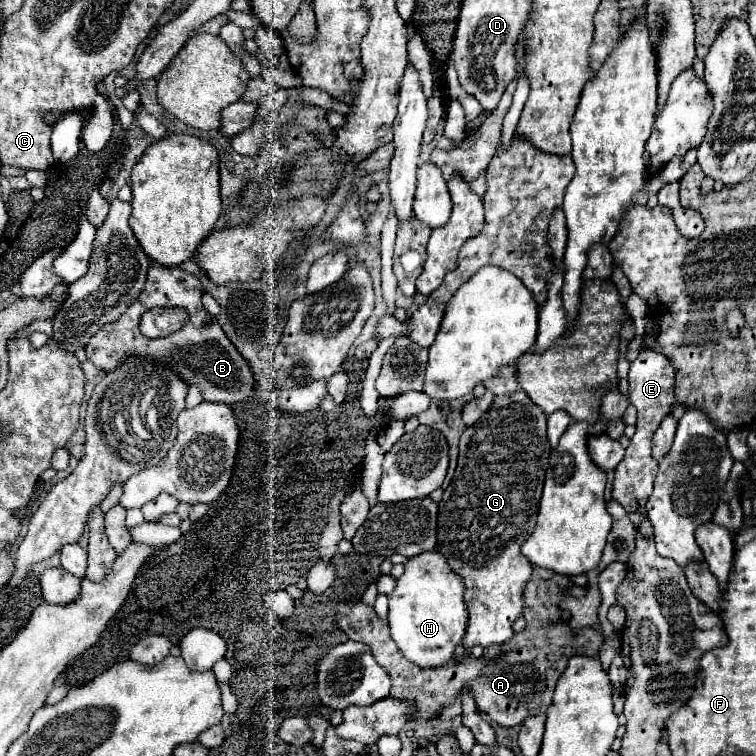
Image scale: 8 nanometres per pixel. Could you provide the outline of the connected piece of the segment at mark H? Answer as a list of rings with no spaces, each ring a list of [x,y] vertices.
[[[427,551],[405,561],[405,573],[389,595],[389,627],[393,641],[411,663],[439,667],[451,659],[467,631],[469,613],[463,593],[463,579],[447,565],[447,559],[439,551]]]

